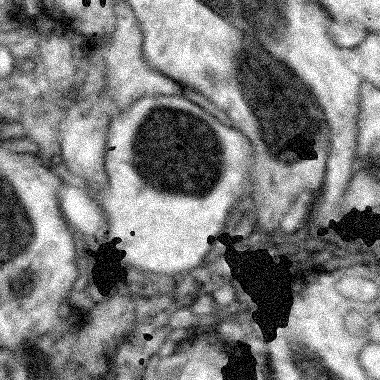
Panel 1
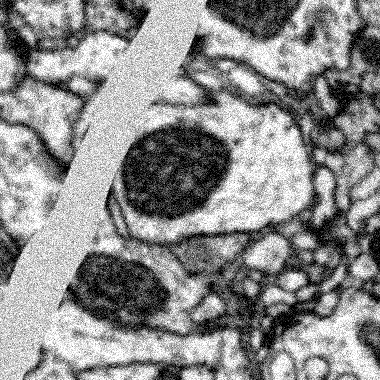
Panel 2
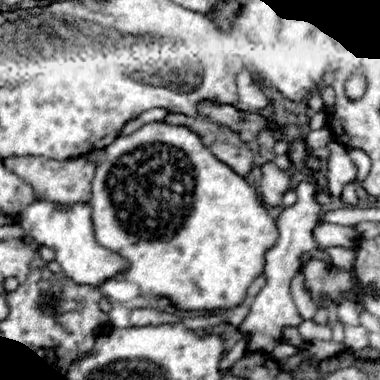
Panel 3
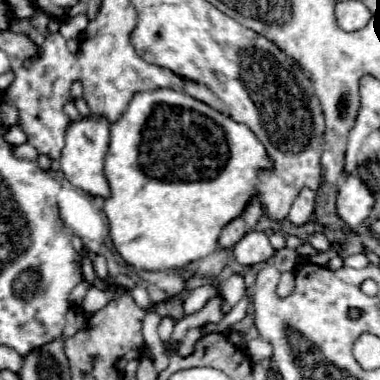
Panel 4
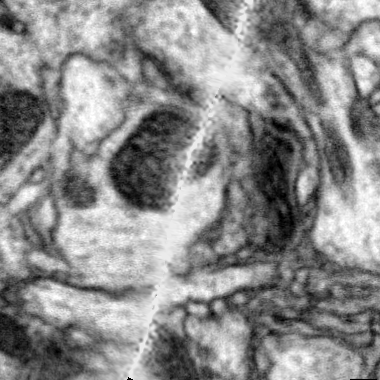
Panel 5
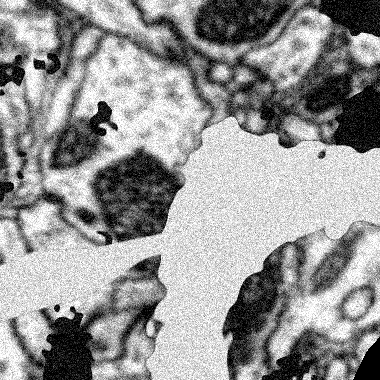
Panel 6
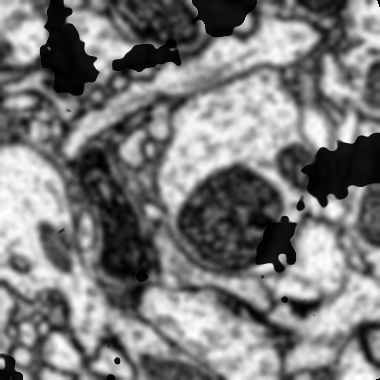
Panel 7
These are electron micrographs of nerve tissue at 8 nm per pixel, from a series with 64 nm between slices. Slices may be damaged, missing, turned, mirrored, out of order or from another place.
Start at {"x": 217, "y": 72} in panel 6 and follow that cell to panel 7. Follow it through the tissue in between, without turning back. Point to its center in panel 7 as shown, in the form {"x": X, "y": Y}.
{"x": 278, "y": 42}

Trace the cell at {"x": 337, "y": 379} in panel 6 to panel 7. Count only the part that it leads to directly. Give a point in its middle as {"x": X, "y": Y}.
{"x": 27, "y": 336}

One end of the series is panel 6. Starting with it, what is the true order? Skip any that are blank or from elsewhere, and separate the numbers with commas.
6, 7, 5, 3, 2, 1, 4

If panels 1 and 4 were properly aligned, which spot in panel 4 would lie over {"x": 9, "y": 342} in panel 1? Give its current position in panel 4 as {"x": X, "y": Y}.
{"x": 15, "y": 343}

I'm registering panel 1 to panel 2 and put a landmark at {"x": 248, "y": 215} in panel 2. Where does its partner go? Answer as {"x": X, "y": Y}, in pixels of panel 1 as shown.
{"x": 198, "y": 237}

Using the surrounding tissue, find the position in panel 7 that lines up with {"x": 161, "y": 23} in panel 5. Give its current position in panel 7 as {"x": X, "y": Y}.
{"x": 264, "y": 346}

